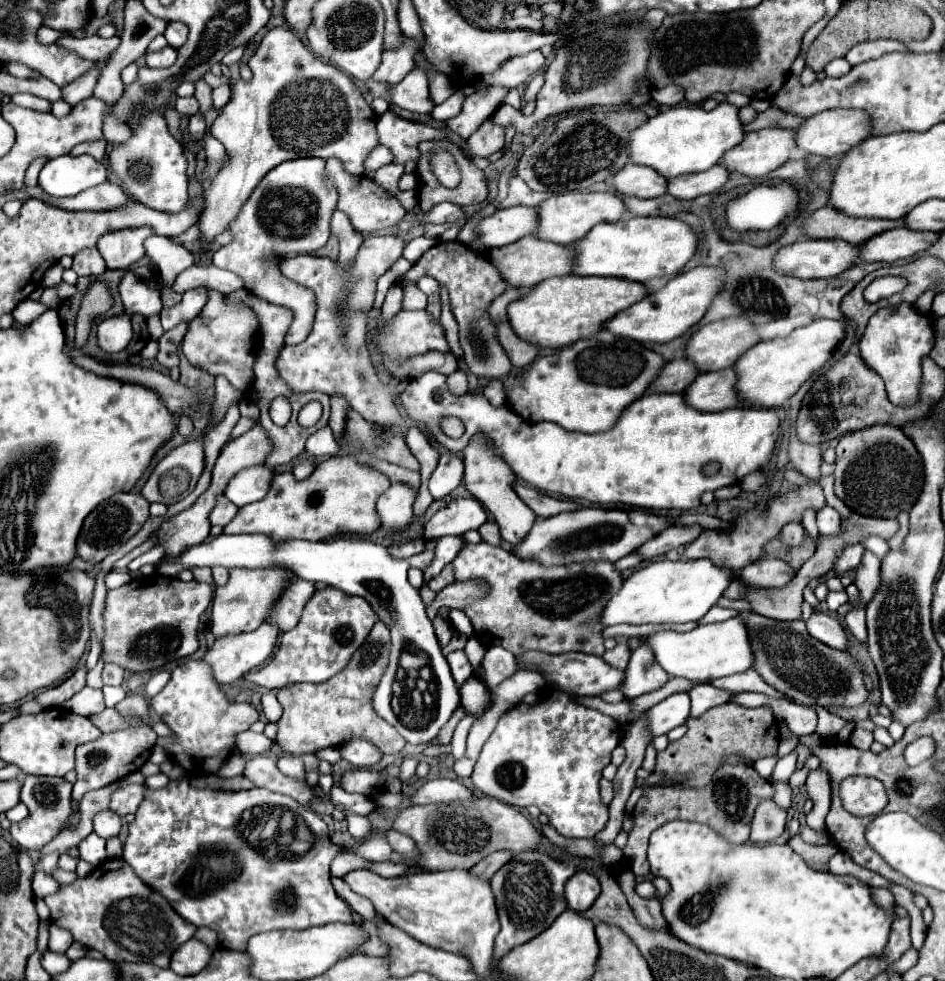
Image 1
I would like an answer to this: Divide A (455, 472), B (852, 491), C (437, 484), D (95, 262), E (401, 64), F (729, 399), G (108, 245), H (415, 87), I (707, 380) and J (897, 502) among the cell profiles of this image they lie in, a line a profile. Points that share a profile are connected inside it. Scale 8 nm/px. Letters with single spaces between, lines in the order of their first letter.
A C
B J
D
E
F I
G
H

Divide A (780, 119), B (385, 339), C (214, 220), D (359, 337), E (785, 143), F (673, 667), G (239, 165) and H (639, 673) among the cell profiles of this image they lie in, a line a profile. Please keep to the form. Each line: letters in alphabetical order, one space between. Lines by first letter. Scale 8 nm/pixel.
A
B
C G
D
E
F
H

